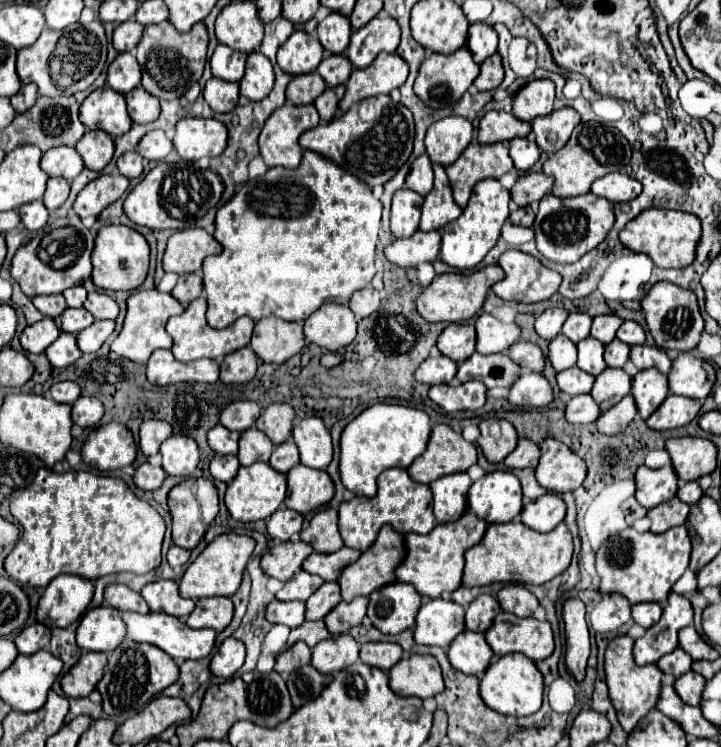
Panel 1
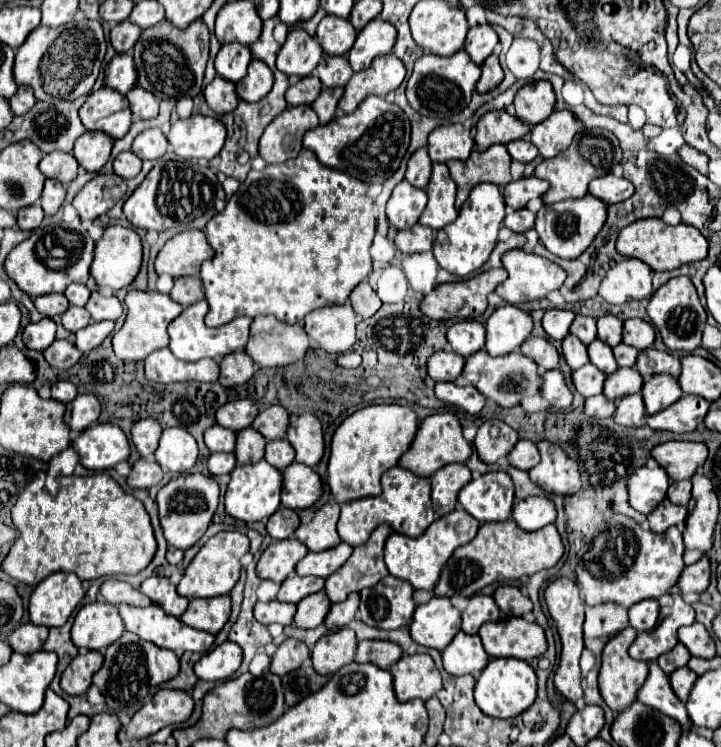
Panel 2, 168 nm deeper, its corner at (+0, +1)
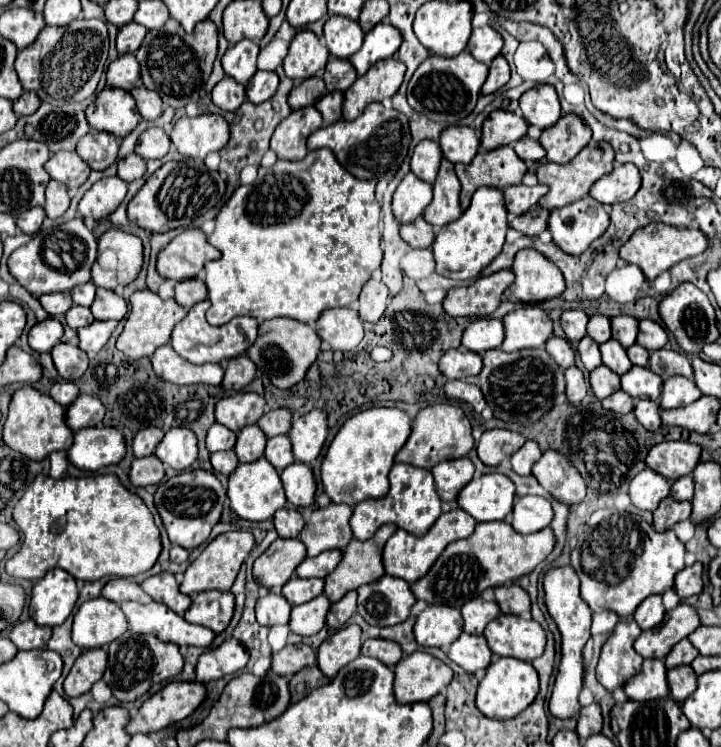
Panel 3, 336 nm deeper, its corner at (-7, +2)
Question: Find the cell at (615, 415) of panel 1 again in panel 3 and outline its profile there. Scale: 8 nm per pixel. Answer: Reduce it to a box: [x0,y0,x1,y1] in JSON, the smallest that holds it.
[634,399,660,431]

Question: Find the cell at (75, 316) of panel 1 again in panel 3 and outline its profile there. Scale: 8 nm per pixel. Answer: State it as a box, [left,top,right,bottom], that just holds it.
[66,307,94,329]

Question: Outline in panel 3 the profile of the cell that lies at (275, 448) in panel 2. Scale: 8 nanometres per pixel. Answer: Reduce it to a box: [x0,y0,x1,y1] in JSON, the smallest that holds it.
[264,435,294,469]

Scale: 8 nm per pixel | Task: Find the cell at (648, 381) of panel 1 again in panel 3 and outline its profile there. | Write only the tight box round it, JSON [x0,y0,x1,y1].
[660,377,702,409]

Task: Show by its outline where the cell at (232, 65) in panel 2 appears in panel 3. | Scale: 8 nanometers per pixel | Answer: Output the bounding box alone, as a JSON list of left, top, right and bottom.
[222,39,258,85]

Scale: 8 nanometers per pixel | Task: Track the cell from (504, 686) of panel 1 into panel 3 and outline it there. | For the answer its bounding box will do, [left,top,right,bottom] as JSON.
[476,657,538,719]

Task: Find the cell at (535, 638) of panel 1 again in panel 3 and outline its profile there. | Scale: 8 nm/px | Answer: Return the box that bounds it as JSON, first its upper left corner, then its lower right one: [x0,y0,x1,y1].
[484,613,546,661]

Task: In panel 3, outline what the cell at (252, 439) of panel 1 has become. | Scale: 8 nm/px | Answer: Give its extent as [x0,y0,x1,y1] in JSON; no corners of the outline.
[234,425,268,463]

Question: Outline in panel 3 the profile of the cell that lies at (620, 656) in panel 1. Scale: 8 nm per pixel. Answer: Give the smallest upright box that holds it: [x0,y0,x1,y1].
[596,621,644,691]

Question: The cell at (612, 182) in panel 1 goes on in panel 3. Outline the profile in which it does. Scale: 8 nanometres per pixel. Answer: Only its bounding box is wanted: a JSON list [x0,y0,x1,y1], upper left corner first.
[588,163,640,205]

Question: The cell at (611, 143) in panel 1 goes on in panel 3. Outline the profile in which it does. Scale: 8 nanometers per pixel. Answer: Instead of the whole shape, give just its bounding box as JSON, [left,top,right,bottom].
[536,141,614,211]

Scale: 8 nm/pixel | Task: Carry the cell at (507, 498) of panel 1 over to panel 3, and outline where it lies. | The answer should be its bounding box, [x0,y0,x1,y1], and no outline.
[458,473,514,523]

